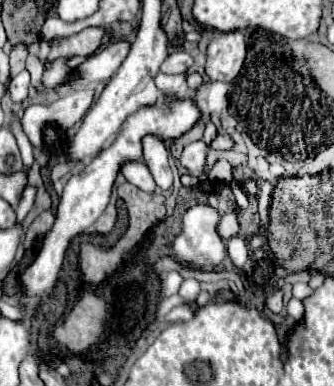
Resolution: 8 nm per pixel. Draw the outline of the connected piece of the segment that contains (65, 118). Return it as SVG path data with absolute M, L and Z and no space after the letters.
M83 88L59 98L51 106L29 106L21 116L21 124L31 144L37 148L45 148L43 144L45 126L57 126L63 132L67 132L75 122L79 122L87 114L87 110L93 104L93 96L95 88Z

